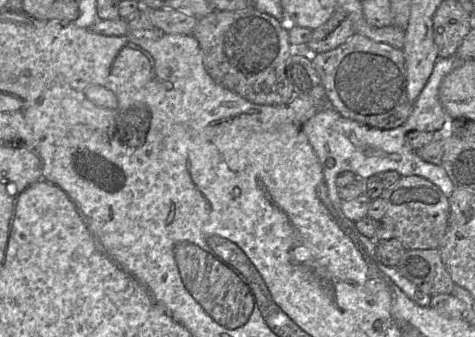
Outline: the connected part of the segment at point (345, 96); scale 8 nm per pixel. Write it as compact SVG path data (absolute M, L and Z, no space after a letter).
M354 33L337 48L312 55L312 63L326 91L329 106L345 118L385 130L395 129L408 120L414 103L407 96L402 49Z

